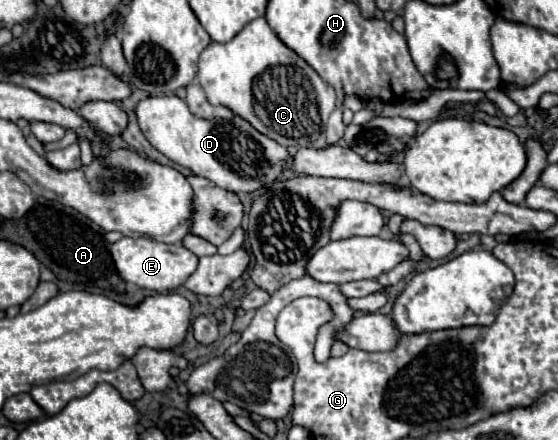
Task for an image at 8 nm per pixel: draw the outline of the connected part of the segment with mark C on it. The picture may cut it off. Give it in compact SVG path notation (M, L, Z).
M265 18L249 22L231 42L211 42L199 56L197 80L211 104L227 106L283 146L317 142L325 132L329 114L337 106L335 90L277 38Z

